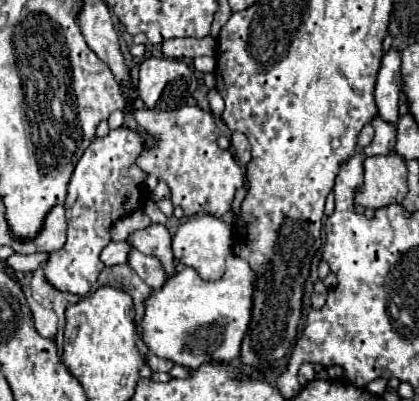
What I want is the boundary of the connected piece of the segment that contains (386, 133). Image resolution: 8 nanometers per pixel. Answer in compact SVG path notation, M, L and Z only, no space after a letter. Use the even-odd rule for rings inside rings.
M374 118L372 126L376 130L376 136L364 148L364 154L366 156L388 156L388 154L392 154L394 144L396 144L396 126L390 126L388 122L382 122L380 118Z

